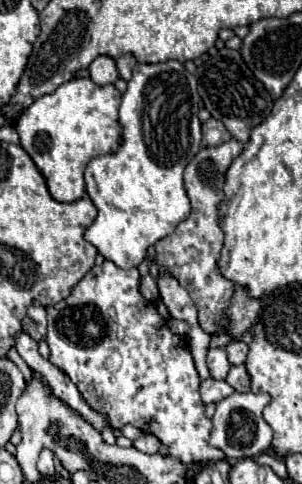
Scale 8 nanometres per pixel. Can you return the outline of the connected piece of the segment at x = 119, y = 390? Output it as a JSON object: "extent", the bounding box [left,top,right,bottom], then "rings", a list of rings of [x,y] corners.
{"extent":[47,262,225,462],"rings":[[[113,262],[93,266],[83,280],[73,288],[71,296],[47,308],[47,344],[51,348],[49,360],[61,368],[79,388],[85,402],[107,418],[113,428],[133,424],[135,428],[155,434],[167,448],[169,456],[181,462],[207,462],[225,458],[221,450],[209,444],[211,420],[205,418],[205,406],[199,398],[199,376],[191,352],[183,338],[175,336],[163,326],[163,318],[155,306],[139,292],[137,268],[123,270]]]}

